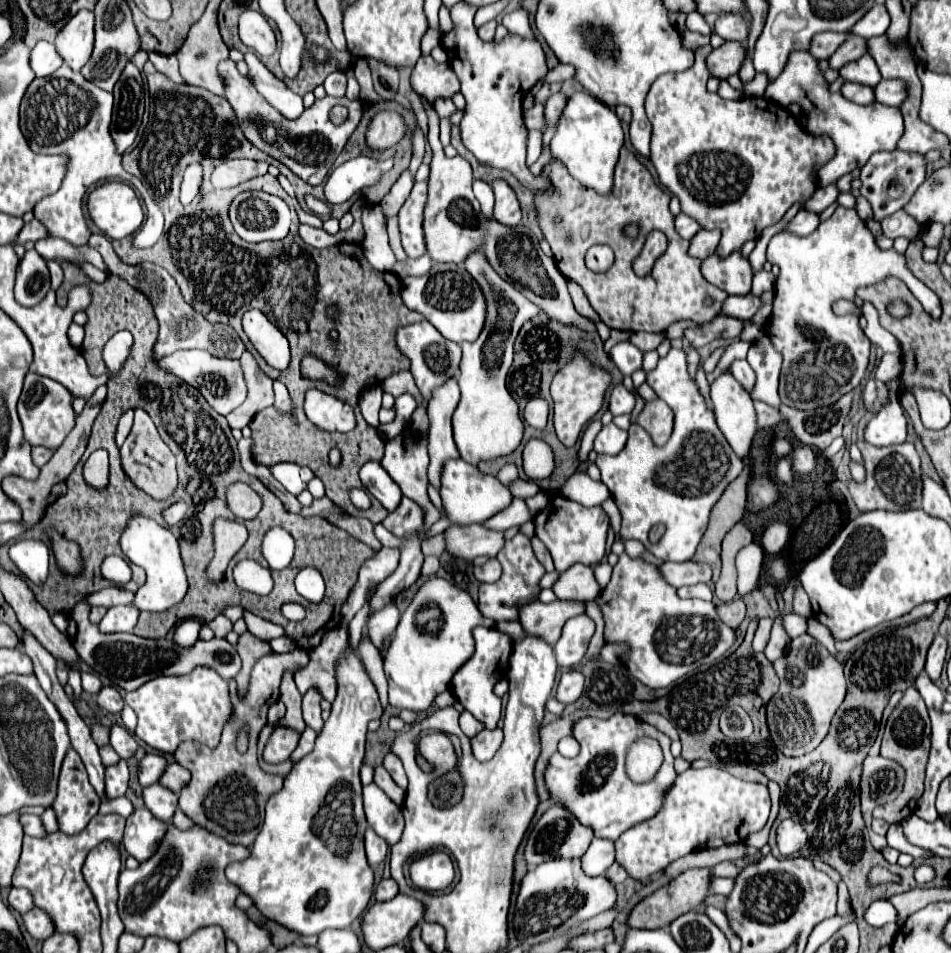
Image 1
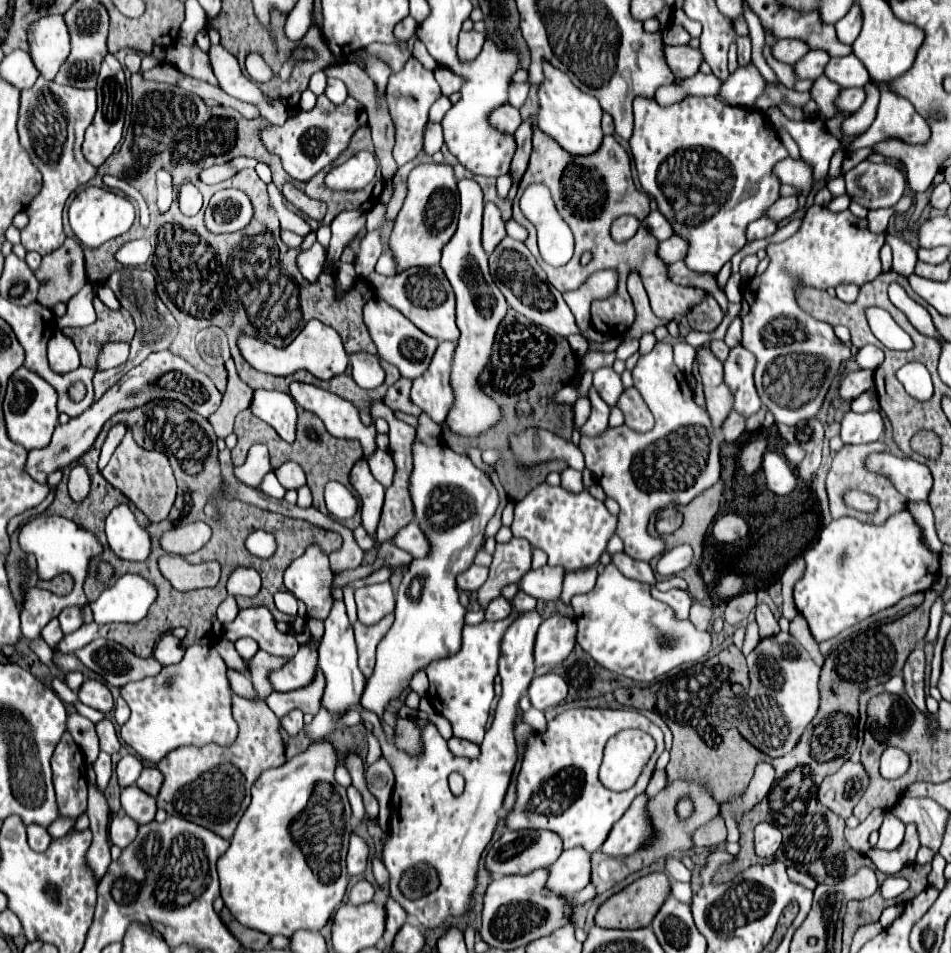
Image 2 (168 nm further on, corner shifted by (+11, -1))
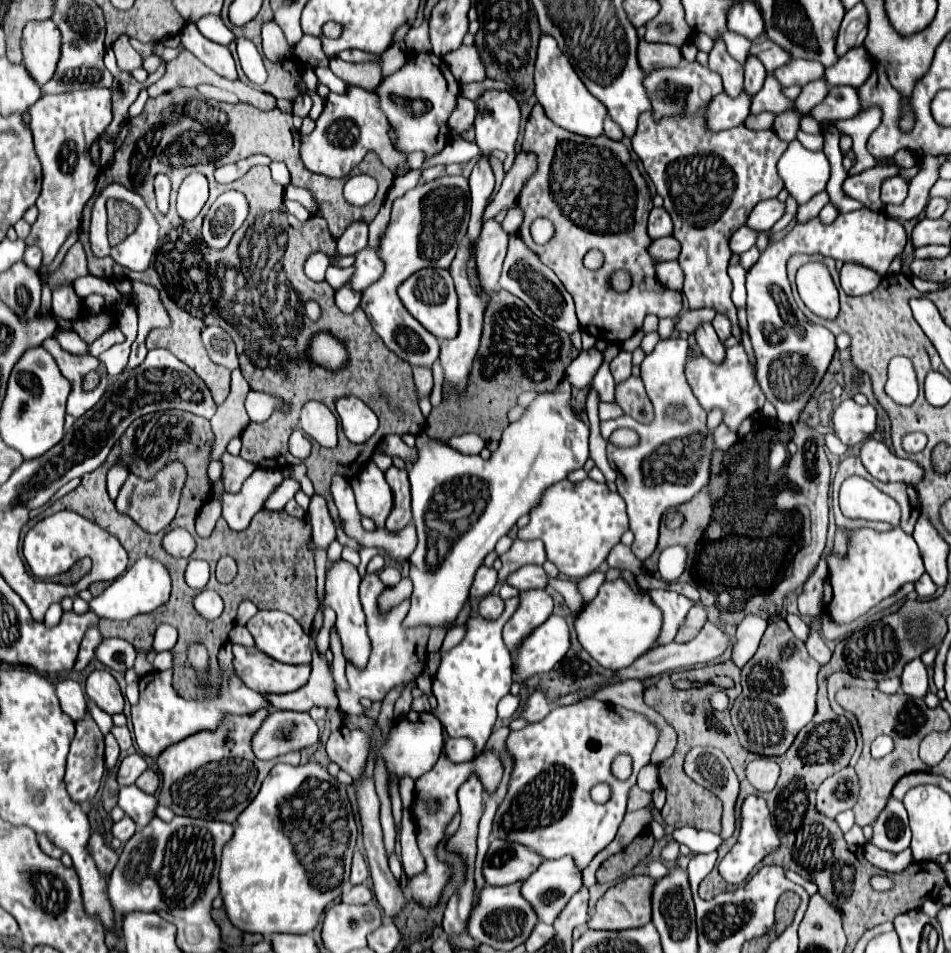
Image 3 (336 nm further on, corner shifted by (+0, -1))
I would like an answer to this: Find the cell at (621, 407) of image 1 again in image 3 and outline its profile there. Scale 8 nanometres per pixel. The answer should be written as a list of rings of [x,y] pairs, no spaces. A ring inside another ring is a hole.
[[[620,349],[620,353],[610,361],[610,369],[614,375],[614,381],[620,383],[622,379],[630,377],[630,369],[632,369],[632,353]]]

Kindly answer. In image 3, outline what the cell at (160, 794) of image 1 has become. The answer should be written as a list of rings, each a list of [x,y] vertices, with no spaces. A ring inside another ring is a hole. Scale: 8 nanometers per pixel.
[[[130,785],[120,787],[118,807],[136,823],[138,829],[142,829],[154,817],[158,801],[152,795],[144,795],[144,791],[140,791],[136,785]]]

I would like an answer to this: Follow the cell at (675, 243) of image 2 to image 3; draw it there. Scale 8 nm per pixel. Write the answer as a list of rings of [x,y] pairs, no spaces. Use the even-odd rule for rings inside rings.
[[[662,237],[662,239],[654,239],[648,251],[650,251],[650,257],[654,257],[656,261],[670,261],[670,259],[678,259],[680,243],[674,241],[672,237]]]

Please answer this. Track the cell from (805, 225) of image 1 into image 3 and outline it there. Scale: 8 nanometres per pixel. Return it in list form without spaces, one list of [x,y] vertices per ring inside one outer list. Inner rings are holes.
[[[738,227],[734,235],[730,235],[730,251],[732,253],[744,253],[756,243],[756,231],[750,227]]]

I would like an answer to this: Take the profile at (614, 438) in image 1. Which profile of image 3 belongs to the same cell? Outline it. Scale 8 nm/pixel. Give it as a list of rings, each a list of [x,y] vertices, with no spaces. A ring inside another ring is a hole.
[[[606,361],[596,371],[596,375],[592,379],[592,387],[600,393],[600,401],[614,401],[614,387],[616,387],[616,383],[614,383],[614,377],[612,377]]]

